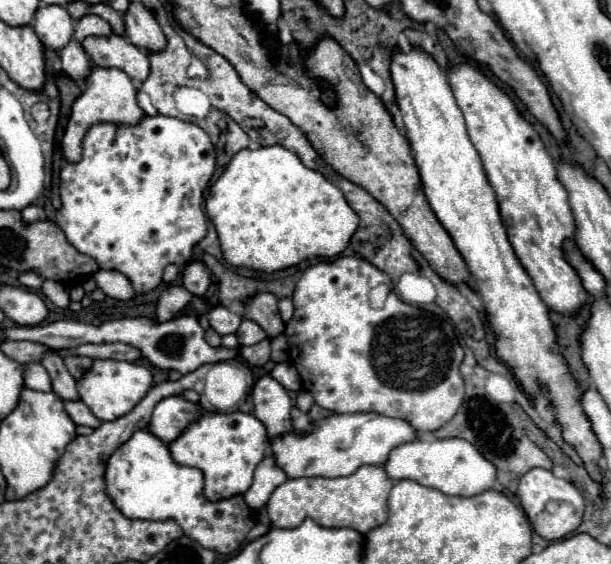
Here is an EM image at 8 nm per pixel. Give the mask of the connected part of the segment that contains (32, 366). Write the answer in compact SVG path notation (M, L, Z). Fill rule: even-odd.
M29 363L25 365L25 387L35 391L51 391L51 379L49 373L41 363Z

